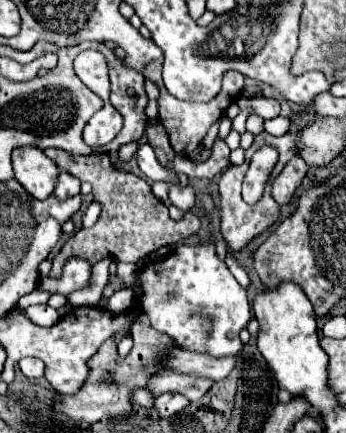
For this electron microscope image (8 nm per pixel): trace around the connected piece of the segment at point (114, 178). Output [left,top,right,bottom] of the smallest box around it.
[44,148,200,278]

